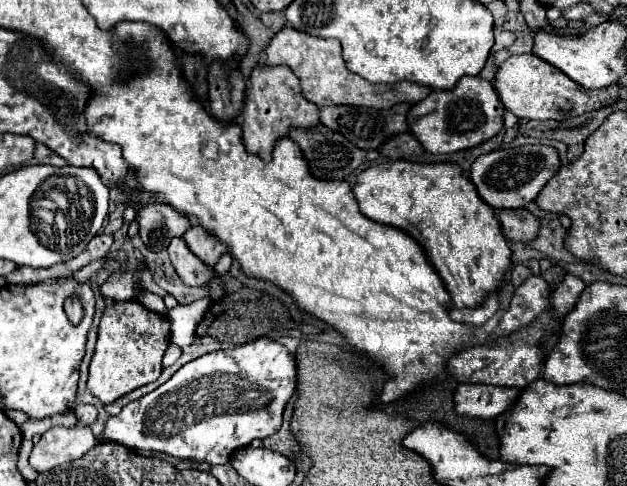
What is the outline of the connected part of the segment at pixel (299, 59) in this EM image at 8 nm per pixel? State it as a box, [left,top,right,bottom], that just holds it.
[265,27,429,109]

